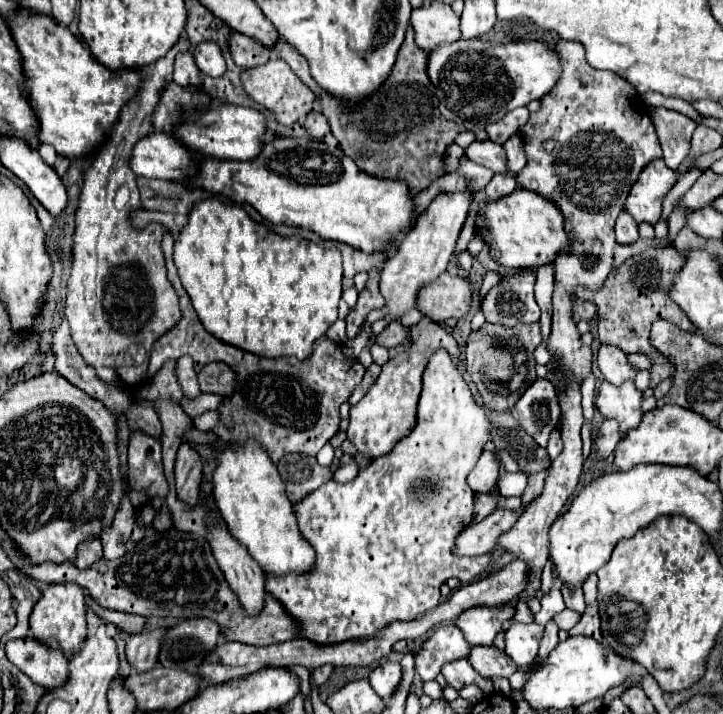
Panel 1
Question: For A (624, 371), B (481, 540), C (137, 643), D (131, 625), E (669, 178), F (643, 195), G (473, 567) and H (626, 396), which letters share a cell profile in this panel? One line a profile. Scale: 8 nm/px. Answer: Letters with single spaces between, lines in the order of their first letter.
A
B
C
D
E F
G
H

